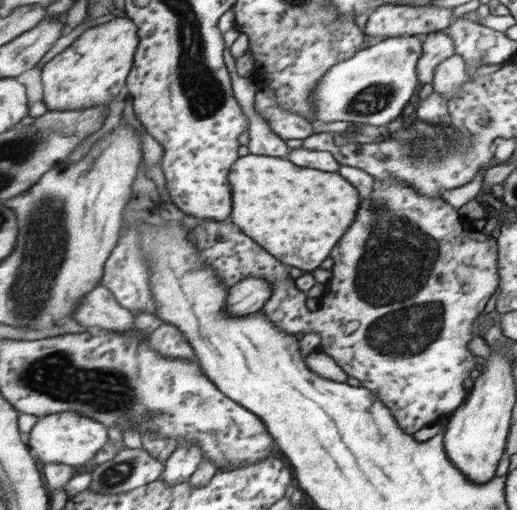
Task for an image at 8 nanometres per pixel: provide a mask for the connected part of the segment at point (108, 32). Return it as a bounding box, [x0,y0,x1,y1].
[42,17,141,110]

